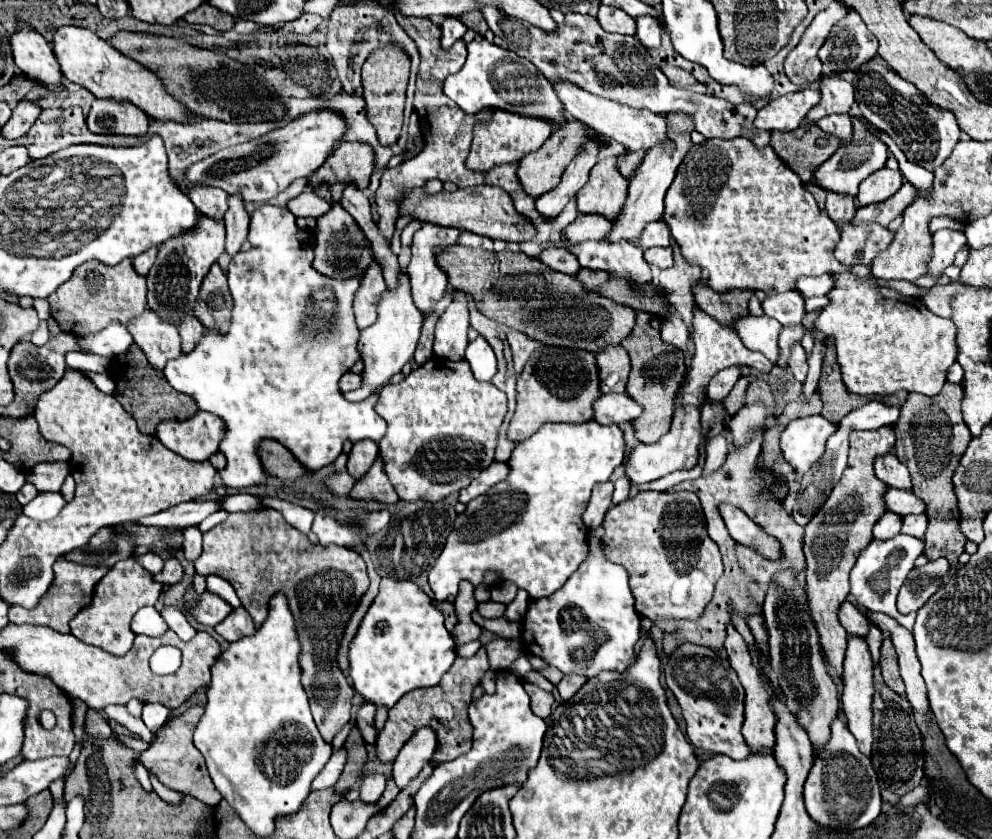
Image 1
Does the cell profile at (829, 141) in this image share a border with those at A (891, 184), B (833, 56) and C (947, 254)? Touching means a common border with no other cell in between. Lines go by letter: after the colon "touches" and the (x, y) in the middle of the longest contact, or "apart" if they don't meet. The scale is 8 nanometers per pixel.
A: apart
B: apart
C: apart

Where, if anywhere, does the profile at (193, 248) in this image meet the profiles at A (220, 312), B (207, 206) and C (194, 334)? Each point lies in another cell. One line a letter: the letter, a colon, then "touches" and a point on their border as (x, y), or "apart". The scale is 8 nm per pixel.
A: touches (200, 285)
B: touches (211, 218)
C: touches (182, 318)

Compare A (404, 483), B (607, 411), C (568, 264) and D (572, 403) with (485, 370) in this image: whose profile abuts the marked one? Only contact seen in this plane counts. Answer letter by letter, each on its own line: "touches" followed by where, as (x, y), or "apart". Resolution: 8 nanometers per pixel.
A: touches (472, 372)
B: apart
C: apart
D: apart

